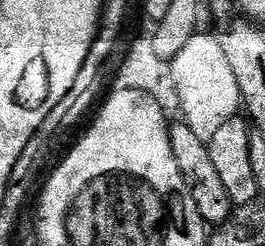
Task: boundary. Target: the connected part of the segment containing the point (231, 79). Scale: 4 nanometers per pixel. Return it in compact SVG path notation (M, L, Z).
M196 33L169 66L180 95L185 122L189 129L193 129L193 133L197 133L197 137L209 141L221 125L240 114L243 98L237 85L237 76L229 66L229 57L225 57L225 49L221 49L214 34L203 34Z

